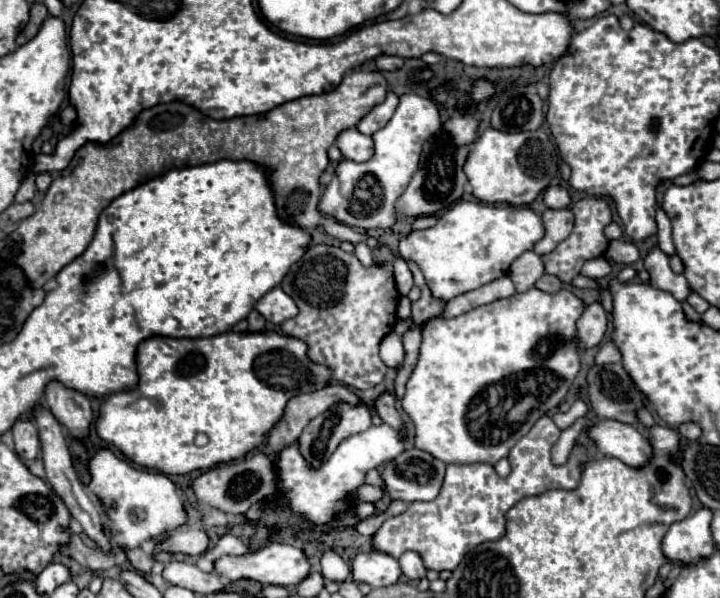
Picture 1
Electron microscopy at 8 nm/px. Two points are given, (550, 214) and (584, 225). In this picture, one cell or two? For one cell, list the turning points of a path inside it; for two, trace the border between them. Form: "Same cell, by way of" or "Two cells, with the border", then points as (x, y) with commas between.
Two cells, with the border (541, 254), (554, 251), (557, 245), (571, 234), (574, 225), (574, 215), (570, 208)

